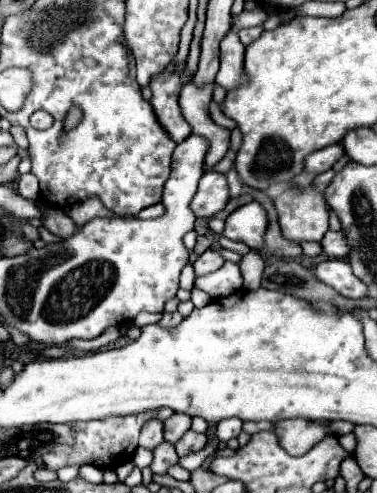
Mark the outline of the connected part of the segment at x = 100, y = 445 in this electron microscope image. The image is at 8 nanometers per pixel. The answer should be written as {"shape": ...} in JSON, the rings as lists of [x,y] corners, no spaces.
{"shape":[[[156,409],[156,411],[148,411],[148,413],[138,413],[132,417],[108,417],[104,421],[78,421],[72,423],[74,429],[74,439],[76,443],[72,447],[60,447],[60,451],[56,453],[46,453],[44,465],[52,471],[58,471],[64,465],[96,465],[100,469],[116,469],[122,463],[128,463],[134,457],[134,451],[138,449],[138,433],[142,429],[142,425],[150,419],[168,419],[174,411],[172,409]]]}

